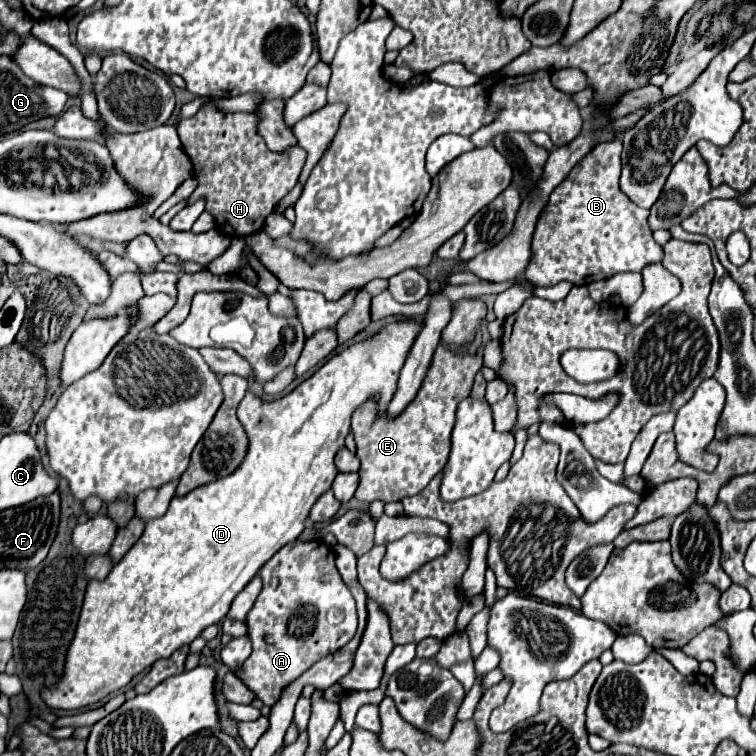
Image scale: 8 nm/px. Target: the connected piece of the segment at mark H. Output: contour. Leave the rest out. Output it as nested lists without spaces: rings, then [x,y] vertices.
[[[205,106],[205,108],[203,108],[201,112],[197,112],[193,118],[181,122],[181,124],[179,124],[179,138],[181,138],[181,144],[183,144],[185,154],[189,156],[191,164],[193,164],[193,178],[197,180],[197,188],[195,188],[195,192],[187,198],[187,204],[193,204],[195,200],[205,198],[205,210],[215,218],[217,228],[229,236],[245,238],[245,236],[263,230],[265,218],[275,210],[277,202],[279,202],[285,194],[289,194],[289,192],[295,188],[297,178],[299,178],[299,172],[301,172],[301,168],[303,168],[303,164],[305,164],[305,158],[307,158],[307,152],[305,152],[303,148],[299,148],[299,146],[291,146],[291,148],[285,150],[285,152],[271,152],[271,150],[265,146],[265,142],[261,140],[261,136],[257,136],[257,128],[253,128],[253,116],[251,116],[251,114],[247,114],[247,112],[235,112],[235,114],[231,114],[231,112],[221,112],[221,110],[217,110],[215,106]]]

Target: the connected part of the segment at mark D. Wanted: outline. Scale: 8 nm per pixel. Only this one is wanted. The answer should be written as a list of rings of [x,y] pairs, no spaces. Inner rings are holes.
[[[417,318],[387,324],[375,336],[335,354],[291,394],[275,402],[263,402],[251,392],[245,394],[237,408],[237,418],[249,438],[243,462],[233,474],[195,488],[183,498],[175,496],[161,518],[145,524],[143,536],[121,562],[113,566],[109,576],[101,584],[89,582],[77,632],[69,646],[65,680],[61,680],[57,688],[45,692],[45,704],[61,710],[77,710],[95,704],[103,696],[127,686],[135,674],[149,668],[155,660],[171,656],[173,650],[191,644],[207,626],[225,618],[233,598],[281,546],[293,542],[303,532],[309,508],[331,488],[337,476],[333,458],[345,448],[345,438],[351,434],[353,412],[373,398],[377,400],[379,414],[387,410],[397,392],[399,372],[421,326],[423,320]]]

